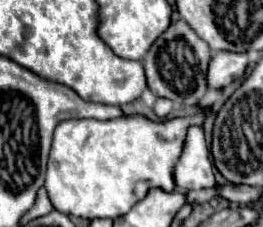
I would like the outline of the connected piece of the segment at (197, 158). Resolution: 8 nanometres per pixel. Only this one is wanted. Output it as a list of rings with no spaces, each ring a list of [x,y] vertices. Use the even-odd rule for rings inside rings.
[[[202,126],[188,128],[184,152],[174,168],[174,180],[178,186],[188,190],[200,190],[216,184]]]

